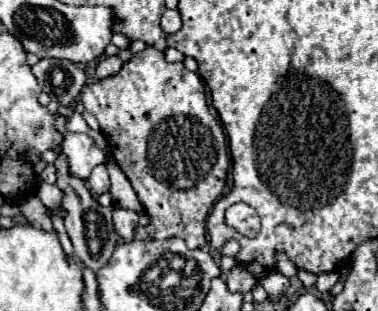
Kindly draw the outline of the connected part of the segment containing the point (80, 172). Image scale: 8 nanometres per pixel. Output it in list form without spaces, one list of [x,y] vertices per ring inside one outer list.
[[[64,116],[57,117],[57,128],[65,134],[65,142],[61,144],[67,160],[69,160],[69,174],[81,180],[87,180],[91,170],[107,160],[107,152],[99,150],[95,142],[87,134],[73,134],[65,130]]]

